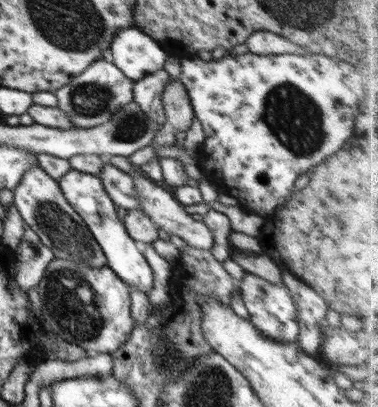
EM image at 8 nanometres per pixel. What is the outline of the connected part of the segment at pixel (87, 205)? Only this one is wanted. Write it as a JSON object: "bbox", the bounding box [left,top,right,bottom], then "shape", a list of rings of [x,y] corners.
{"bbox":[58,170,153,293],"shape":[[[71,170],[58,183],[68,203],[82,216],[87,229],[103,249],[107,266],[129,286],[136,286],[138,290],[148,293],[153,284],[152,268],[137,248],[137,242],[127,233],[125,224],[118,218],[116,204],[108,196],[100,177]]]}

